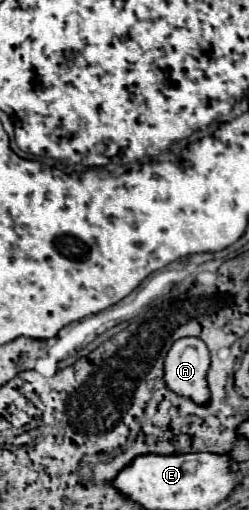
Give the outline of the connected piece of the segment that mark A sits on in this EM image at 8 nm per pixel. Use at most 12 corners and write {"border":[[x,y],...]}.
{"border":[[200,337],[178,339],[164,361],[170,391],[210,399],[210,353]]}

